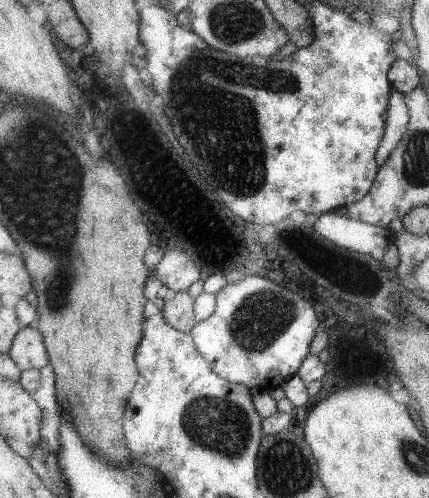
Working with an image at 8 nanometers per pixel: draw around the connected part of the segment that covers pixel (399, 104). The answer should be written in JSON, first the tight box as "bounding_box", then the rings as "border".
{"bounding_box":[377,88,409,167],"border":[[[393,88],[391,100],[389,100],[387,130],[385,130],[385,136],[383,136],[377,153],[377,164],[380,167],[389,160],[389,156],[397,148],[399,140],[403,138],[403,134],[407,130],[407,124],[409,124],[409,106],[405,104],[404,98],[405,96],[403,96],[402,92]]]}

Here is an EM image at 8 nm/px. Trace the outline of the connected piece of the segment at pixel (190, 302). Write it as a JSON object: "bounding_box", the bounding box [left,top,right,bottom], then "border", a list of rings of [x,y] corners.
{"bounding_box":[162,291,200,333],"border":[[[187,291],[170,294],[162,303],[166,320],[183,332],[191,333],[200,322],[197,320],[195,297]]]}

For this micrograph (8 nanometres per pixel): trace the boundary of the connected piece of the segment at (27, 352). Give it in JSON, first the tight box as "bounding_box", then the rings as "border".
{"bounding_box":[9,324,51,372],"border":[[[36,324],[22,327],[15,336],[9,354],[23,372],[32,368],[42,369],[51,364],[44,334]]]}

